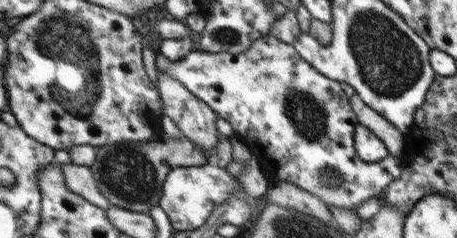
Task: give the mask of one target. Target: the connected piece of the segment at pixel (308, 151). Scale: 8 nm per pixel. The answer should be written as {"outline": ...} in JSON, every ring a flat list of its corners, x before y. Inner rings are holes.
{"outline":[[270,34,253,41,251,48,247,52,237,54,193,50,183,57,183,59,171,61,171,59,167,59,162,53,156,52,155,65,157,71,161,70,161,72,165,72,165,74,169,74,169,76,175,78,175,80,180,81,193,95,196,95,201,101,204,101,209,107,213,108,215,113,219,113,225,121,229,121,231,127,234,129,234,133,245,143,249,151,251,151,252,157,261,165,261,169,265,171,268,183,271,183,271,181,273,181,273,183,283,181,283,183,285,183,285,181,287,181,287,183,291,183,291,185,295,185,295,187,299,187,299,189,303,189,303,191,313,193,315,197,319,197,319,199,327,205,341,207,341,209,347,209,347,211,356,213,359,205,365,204,365,201,368,201,371,197,379,199,381,191,383,191,391,181,395,181,395,179,399,178,403,171,403,164,399,163,399,158,397,158,397,161,387,161,383,163,365,162,360,158,355,146,357,121,351,119,351,117,353,117,353,111,351,111,351,107,349,107,349,103,347,103,347,97,345,97,343,89,339,87,339,83,333,80,333,78,327,79,325,74,322,74,316,66,313,66,310,62,302,58,300,52,294,45,279,41,279,39]]}

